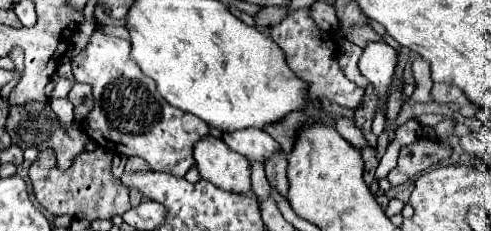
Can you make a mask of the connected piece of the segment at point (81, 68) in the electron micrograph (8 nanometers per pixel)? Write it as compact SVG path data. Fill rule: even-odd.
M95 30L91 34L87 48L77 58L73 58L71 66L73 66L75 80L91 84L93 100L95 100L91 112L85 118L83 130L87 132L87 136L91 136L91 140L97 146L101 146L105 150L111 150L115 154L125 154L125 156L139 156L155 172L169 172L173 176L185 176L187 170L191 166L195 166L193 146L209 134L209 126L205 126L205 122L201 122L199 118L193 118L193 114L185 114L185 112L169 106L169 102L165 102L165 98L161 98L161 94L157 94L155 82L151 78L147 78L141 72L141 68L131 60L129 52L131 52L129 40L121 40L121 38Z

